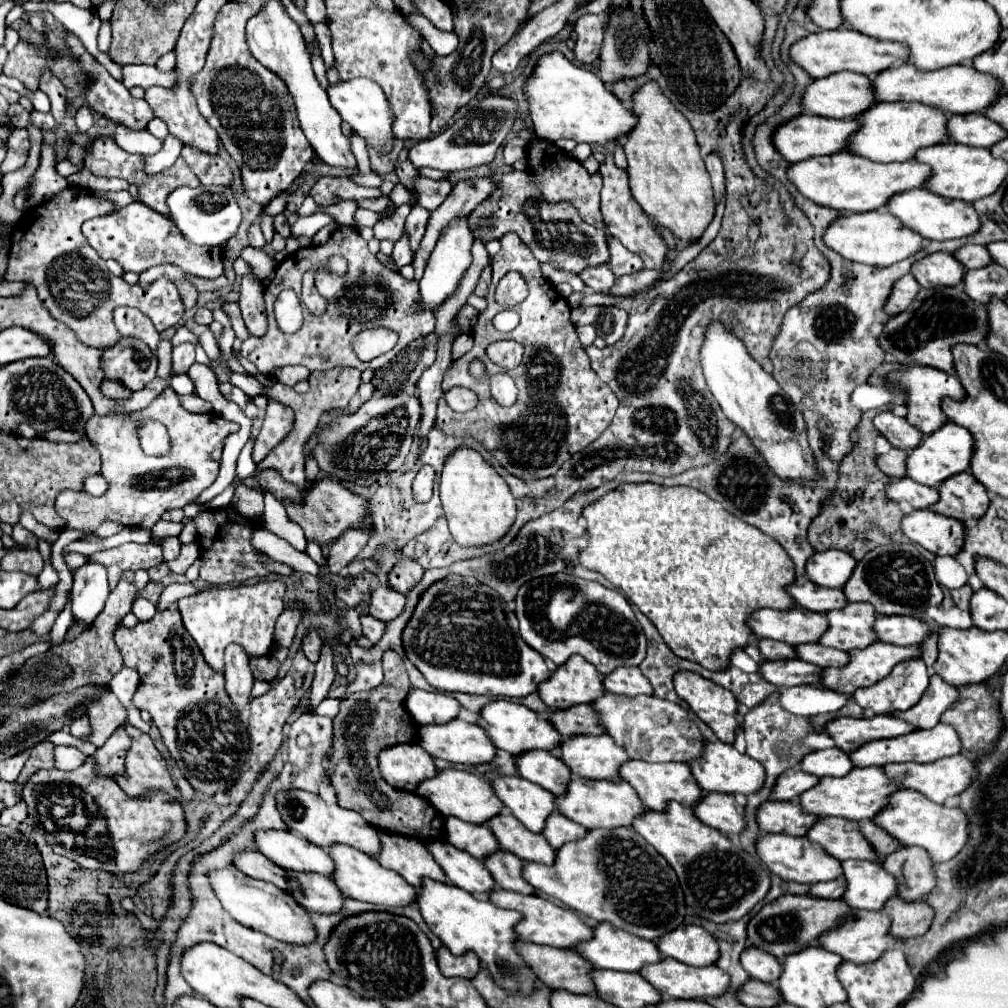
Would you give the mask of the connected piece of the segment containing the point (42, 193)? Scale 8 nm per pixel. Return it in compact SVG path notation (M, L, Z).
M42 143L42 153L40 153L40 167L34 173L36 181L32 187L32 205L42 205L44 201L48 201L54 193L62 191L68 187L68 179L60 177L56 171L56 161L58 161L58 153L52 145Z

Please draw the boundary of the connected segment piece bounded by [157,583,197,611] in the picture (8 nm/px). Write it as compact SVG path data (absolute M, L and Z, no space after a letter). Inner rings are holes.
M174 583L165 587L158 603L157 611L171 609L183 597L194 595L197 589L191 583Z

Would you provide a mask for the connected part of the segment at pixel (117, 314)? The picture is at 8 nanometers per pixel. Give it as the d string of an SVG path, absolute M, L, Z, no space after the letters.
M117 307L113 313L114 323L124 337L136 337L144 341L150 349L156 349L160 341L160 334L154 325L144 317L138 309L131 307Z

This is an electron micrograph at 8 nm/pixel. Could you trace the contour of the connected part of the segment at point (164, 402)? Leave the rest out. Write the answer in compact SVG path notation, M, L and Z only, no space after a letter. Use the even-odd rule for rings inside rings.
M170 385L152 401L144 415L166 425L172 445L170 453L164 457L148 457L142 453L136 443L136 417L94 415L86 425L86 435L94 441L102 455L100 473L110 483L110 489L102 497L76 491L60 493L56 499L56 513L64 515L66 527L96 529L96 525L106 519L118 521L126 527L152 527L164 511L184 507L214 483L220 469L224 440L240 428L237 423L214 413L196 415L186 411ZM218 423L222 425L218 427Z

